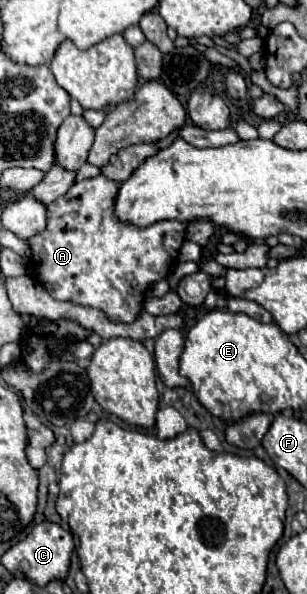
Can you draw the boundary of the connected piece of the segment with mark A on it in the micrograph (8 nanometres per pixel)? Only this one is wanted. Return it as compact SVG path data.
M106 176L80 180L66 196L62 196L62 200L48 204L48 226L44 232L32 236L40 238L40 246L36 246L36 242L30 244L34 260L40 260L40 284L50 284L50 296L98 308L112 320L134 322L142 310L148 288L154 282L164 280L176 266L188 224L162 220L138 228L118 220L114 214L118 188L120 182Z

